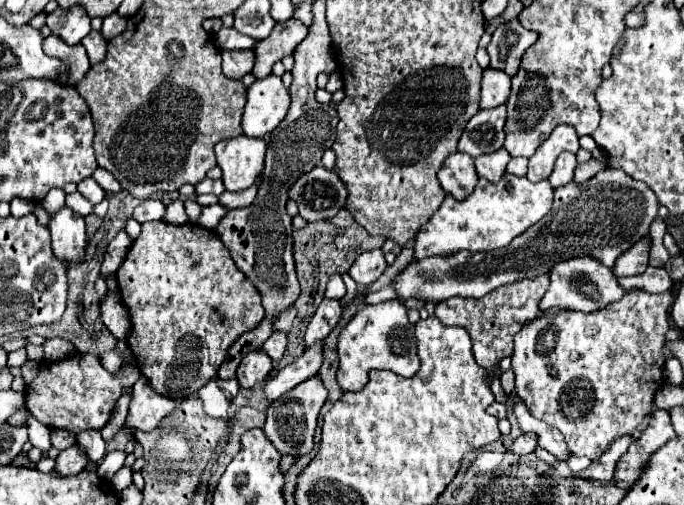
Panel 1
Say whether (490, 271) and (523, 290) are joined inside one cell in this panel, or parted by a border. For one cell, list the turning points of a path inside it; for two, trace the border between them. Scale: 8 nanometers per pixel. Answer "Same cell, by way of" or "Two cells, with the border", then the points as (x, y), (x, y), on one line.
Two cells, with the border (438, 302), (451, 300), (455, 296), (480, 300), (501, 286), (517, 283), (527, 278), (533, 279), (538, 277), (538, 275), (551, 272)

